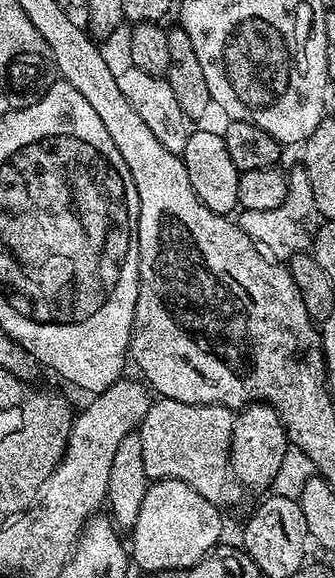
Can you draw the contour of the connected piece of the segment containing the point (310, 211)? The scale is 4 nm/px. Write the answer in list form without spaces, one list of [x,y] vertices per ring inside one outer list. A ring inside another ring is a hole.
[[[304,167],[289,169],[287,173],[289,190],[279,203],[271,211],[244,210],[239,217],[239,224],[242,231],[258,246],[263,247],[266,254],[277,259],[292,259],[304,254],[312,246],[313,235],[319,224],[319,214],[315,207],[315,195],[311,195],[311,179],[307,179],[307,171]],[[277,256],[277,257],[276,257]],[[285,257],[285,258],[281,258]]]

